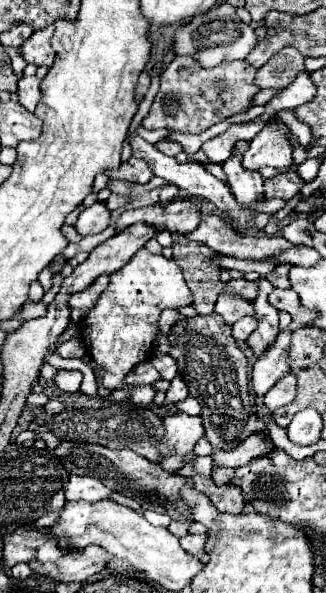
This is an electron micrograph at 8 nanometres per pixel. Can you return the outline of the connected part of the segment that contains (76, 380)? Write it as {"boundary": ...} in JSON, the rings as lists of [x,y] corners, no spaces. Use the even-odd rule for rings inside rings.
{"boundary":[[[57,370],[53,382],[63,392],[79,392],[81,378],[83,378],[83,374],[79,370]]]}

